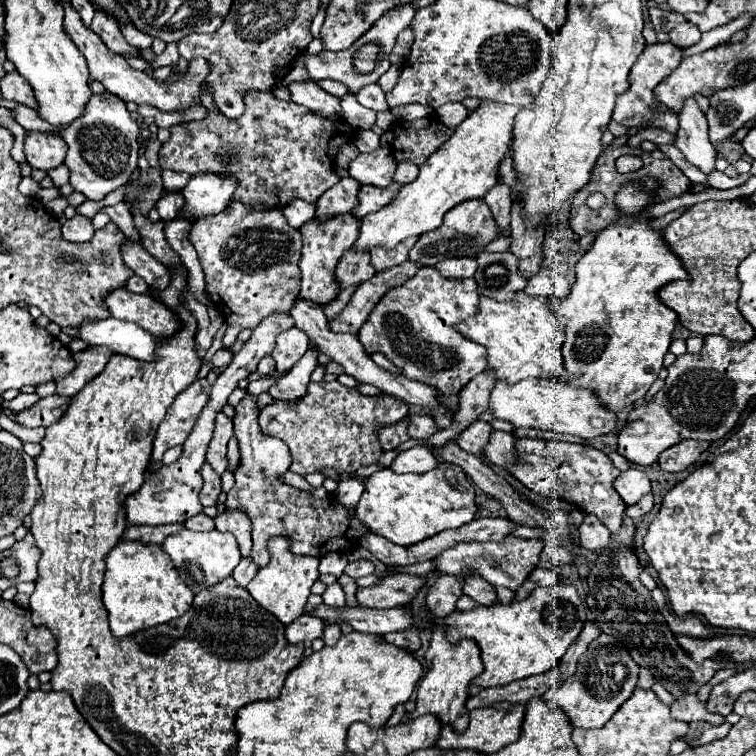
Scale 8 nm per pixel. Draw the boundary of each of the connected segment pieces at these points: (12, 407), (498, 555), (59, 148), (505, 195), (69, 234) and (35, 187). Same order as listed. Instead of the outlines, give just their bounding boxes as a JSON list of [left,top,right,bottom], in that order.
[[3,393,39,413],[435,535,543,591],[25,133,67,171],[483,183,513,235],[63,215,95,243],[18,176,40,197]]

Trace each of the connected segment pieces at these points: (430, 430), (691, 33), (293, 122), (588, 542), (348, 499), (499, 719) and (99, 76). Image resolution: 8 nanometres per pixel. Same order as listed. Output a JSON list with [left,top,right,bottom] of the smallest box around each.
[[409,415,439,439],[669,21,701,49],[159,91,357,211],[579,513,611,551],[335,475,367,511],[437,703,525,755],[65,5,211,111]]

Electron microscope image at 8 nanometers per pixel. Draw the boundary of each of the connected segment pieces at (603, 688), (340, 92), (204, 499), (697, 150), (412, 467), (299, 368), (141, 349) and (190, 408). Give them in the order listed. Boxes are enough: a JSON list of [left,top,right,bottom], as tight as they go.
[[545,635,639,729],[319,79,347,97],[199,463,221,507],[675,99,717,175],[391,445,437,475],[269,349,317,403],[79,317,157,361],[153,379,211,461]]

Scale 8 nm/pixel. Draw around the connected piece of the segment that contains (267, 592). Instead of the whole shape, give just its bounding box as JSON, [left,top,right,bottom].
[247,539,319,625]

